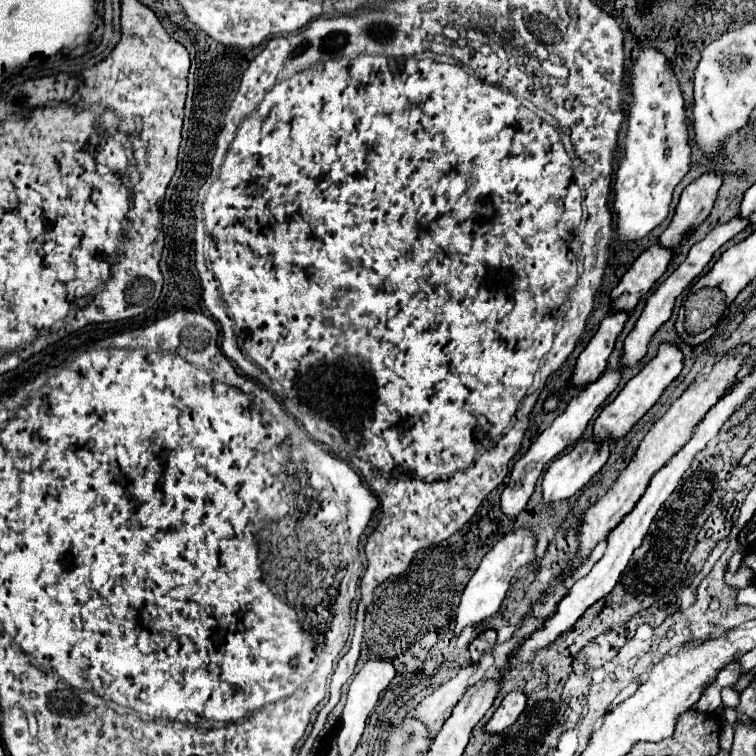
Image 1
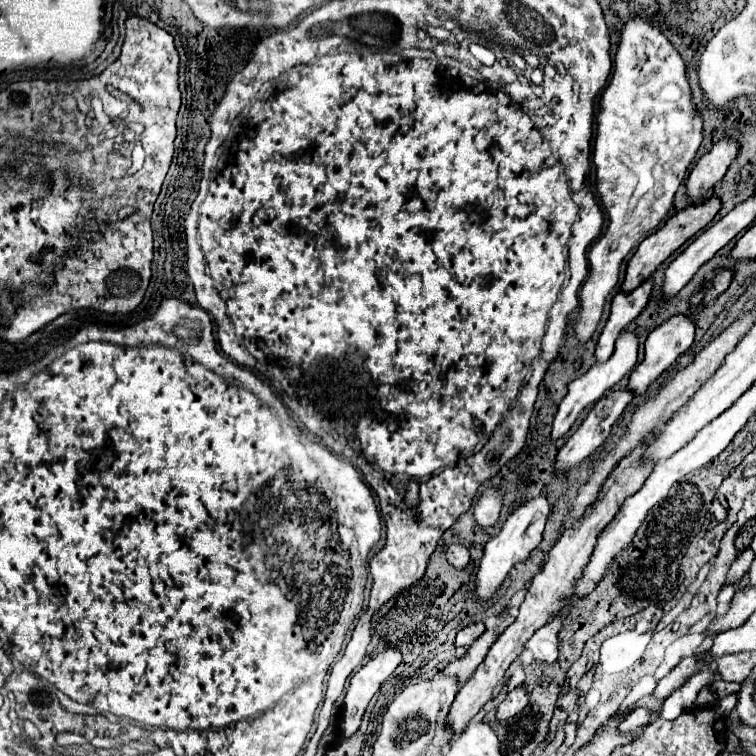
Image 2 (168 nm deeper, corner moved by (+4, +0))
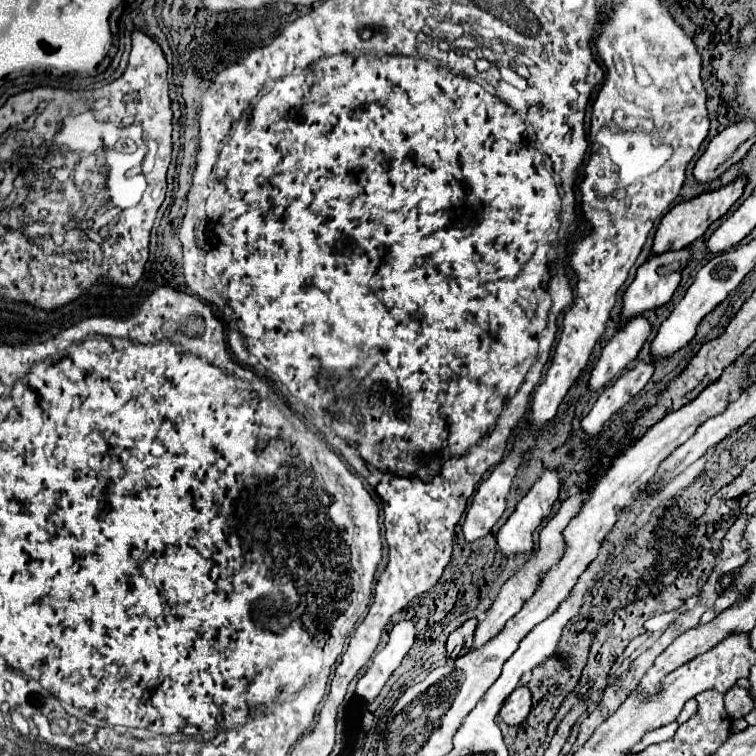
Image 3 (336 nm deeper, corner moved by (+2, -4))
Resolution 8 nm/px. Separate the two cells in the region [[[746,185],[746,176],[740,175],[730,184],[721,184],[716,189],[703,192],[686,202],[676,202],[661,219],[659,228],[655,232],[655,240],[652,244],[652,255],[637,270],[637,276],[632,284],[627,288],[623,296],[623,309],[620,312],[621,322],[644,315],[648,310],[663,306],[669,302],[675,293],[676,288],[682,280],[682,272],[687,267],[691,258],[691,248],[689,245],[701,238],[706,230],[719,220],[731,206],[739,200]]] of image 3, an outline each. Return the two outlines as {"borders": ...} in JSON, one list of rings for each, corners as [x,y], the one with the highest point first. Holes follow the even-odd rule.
{"borders":[[[[740,175],[735,178],[730,184],[721,184],[716,189],[711,189],[709,192],[703,192],[686,202],[676,202],[669,211],[661,219],[659,228],[655,232],[655,240],[652,244],[652,255],[663,254],[669,250],[682,250],[686,246],[691,245],[698,238],[705,234],[706,230],[719,220],[731,206],[739,200],[743,194],[743,189],[746,185],[746,176]]],[[[686,246],[682,250],[669,250],[663,254],[650,255],[650,258],[637,270],[637,276],[627,288],[623,296],[623,309],[620,312],[621,322],[644,315],[648,310],[663,306],[669,302],[676,288],[682,280],[682,272],[691,258],[691,248]]]]}

